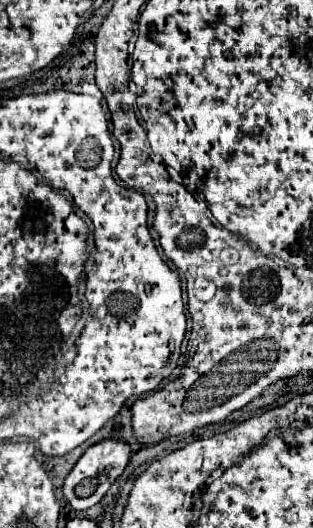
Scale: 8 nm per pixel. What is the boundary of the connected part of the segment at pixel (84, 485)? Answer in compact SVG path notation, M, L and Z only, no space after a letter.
M103 440L95 446L91 446L81 456L81 460L73 466L69 476L65 478L63 496L69 502L69 506L75 512L83 512L83 510L89 510L91 506L95 506L107 494L109 486L117 480L117 476L125 470L125 466L129 462L129 456L131 456L131 448L121 440Z

